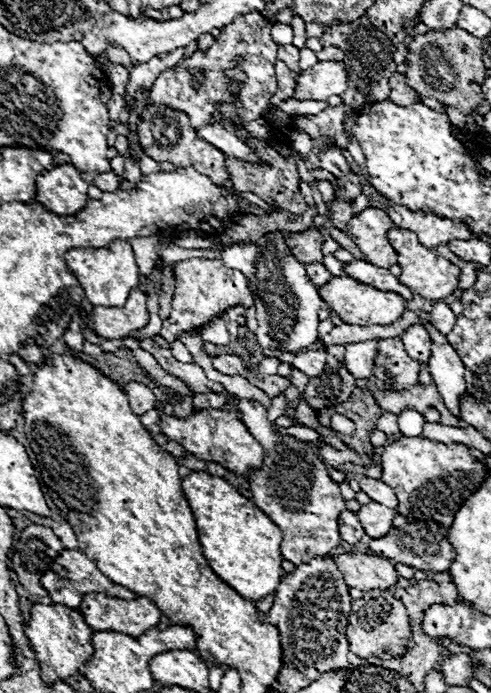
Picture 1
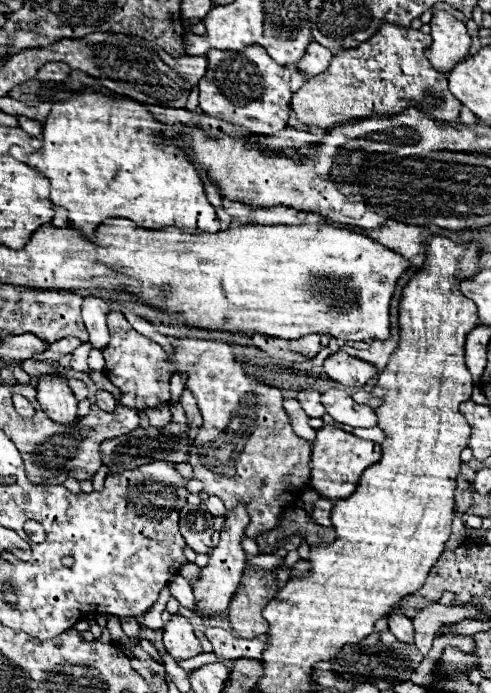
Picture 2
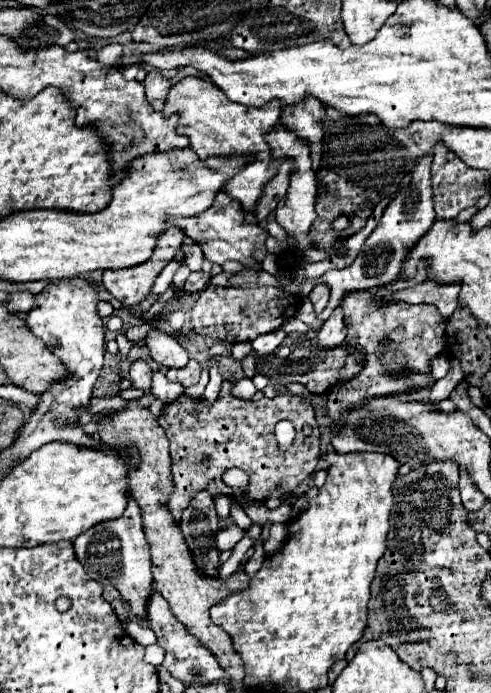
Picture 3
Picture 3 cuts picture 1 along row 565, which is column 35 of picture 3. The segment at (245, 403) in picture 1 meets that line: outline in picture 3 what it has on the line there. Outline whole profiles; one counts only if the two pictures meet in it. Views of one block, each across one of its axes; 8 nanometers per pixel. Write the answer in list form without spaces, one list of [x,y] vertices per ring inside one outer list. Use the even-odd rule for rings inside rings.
[[[12,292],[8,296],[8,300],[4,302],[4,306],[16,314],[16,316],[28,316],[28,312],[32,310],[32,304],[36,300],[36,294],[30,292]]]

